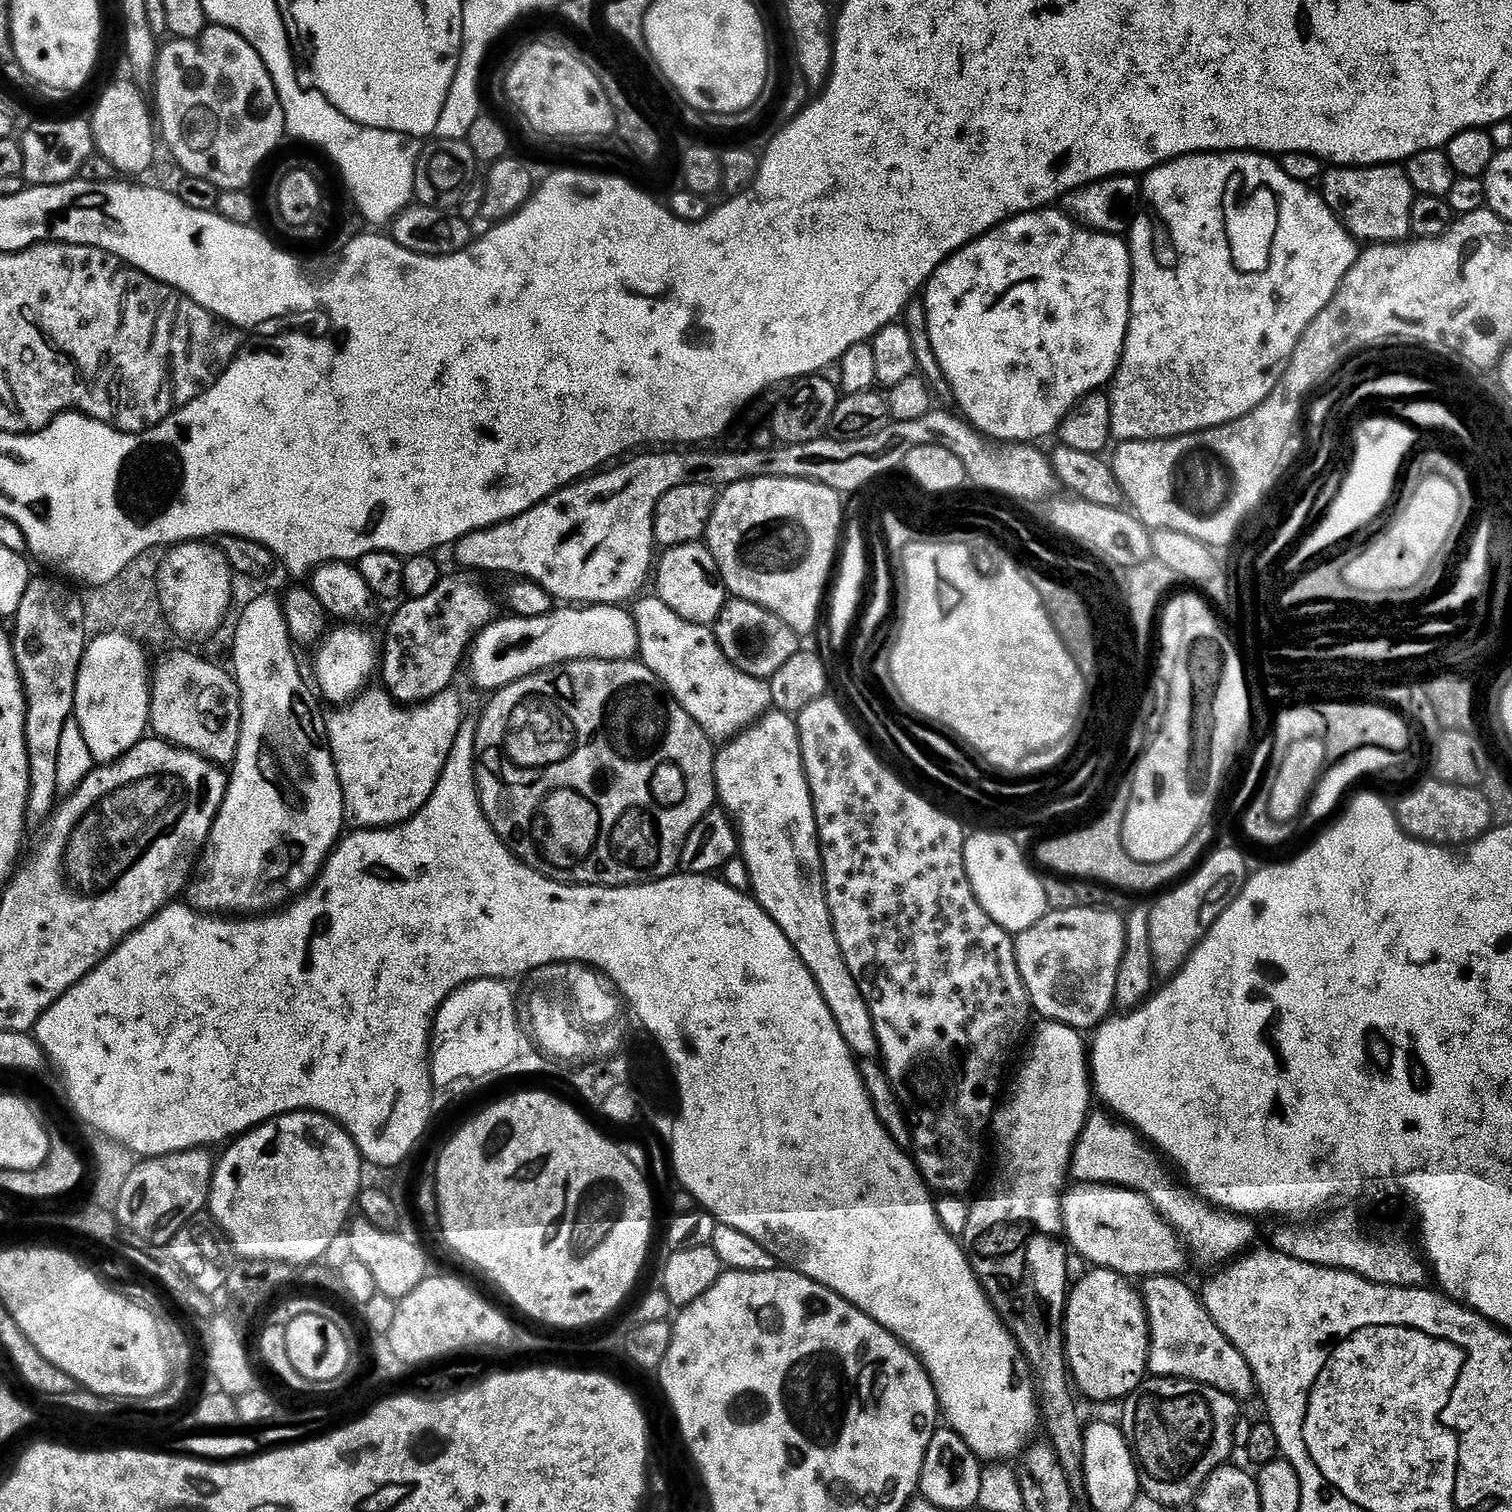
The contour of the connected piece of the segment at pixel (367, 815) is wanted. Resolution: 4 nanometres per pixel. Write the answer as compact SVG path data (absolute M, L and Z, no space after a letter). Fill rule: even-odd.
M365 687L355 700L339 710L332 710L336 712L329 714L326 731L326 743L342 786L344 818L356 830L393 828L396 824L404 824L415 812L422 810L422 806L426 806L430 794L434 794L434 786L438 786L446 758L450 758L460 723L466 719L456 690L438 693L433 700L422 704L405 706L396 703L383 687L372 687Z

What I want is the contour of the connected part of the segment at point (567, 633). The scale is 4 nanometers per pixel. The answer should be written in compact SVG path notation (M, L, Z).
M589 604L587 606L560 606L547 616L505 615L497 618L479 632L471 649L472 680L488 694L510 686L522 678L532 676L535 672L567 664L570 660L631 660L637 655L640 643L636 637L636 622L627 607L615 604Z

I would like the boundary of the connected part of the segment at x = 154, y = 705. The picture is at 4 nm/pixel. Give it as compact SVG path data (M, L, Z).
M176 652L151 669L150 679L151 731L167 744L205 756L214 764L231 765L240 737L240 691L231 671L223 672L218 665L192 652Z

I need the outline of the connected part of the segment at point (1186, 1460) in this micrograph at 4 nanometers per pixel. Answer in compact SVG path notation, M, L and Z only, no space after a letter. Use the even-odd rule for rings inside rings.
M1152 1376L1140 1385L1135 1397L1136 1425L1131 1435L1140 1469L1140 1487L1149 1501L1156 1501L1156 1488L1184 1488L1184 1484L1192 1484L1192 1476L1196 1476L1200 1464L1208 1460L1208 1452L1212 1452L1212 1444L1216 1444L1216 1412L1212 1412L1212 1400L1208 1400L1211 1389L1196 1380L1182 1380L1175 1376Z

